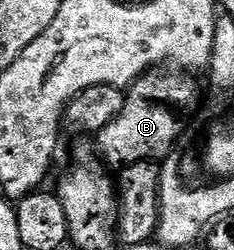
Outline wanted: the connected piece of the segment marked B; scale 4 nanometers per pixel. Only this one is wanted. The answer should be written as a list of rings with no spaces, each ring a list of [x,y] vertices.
[[[147,72],[138,78],[129,87],[120,116],[116,116],[116,120],[112,120],[112,124],[103,130],[97,131],[96,150],[107,167],[121,168],[137,162],[165,159],[179,145],[188,125],[187,119],[178,118],[178,114],[189,115],[199,109],[198,82],[194,79],[197,77],[186,72],[158,73],[162,72]]]

